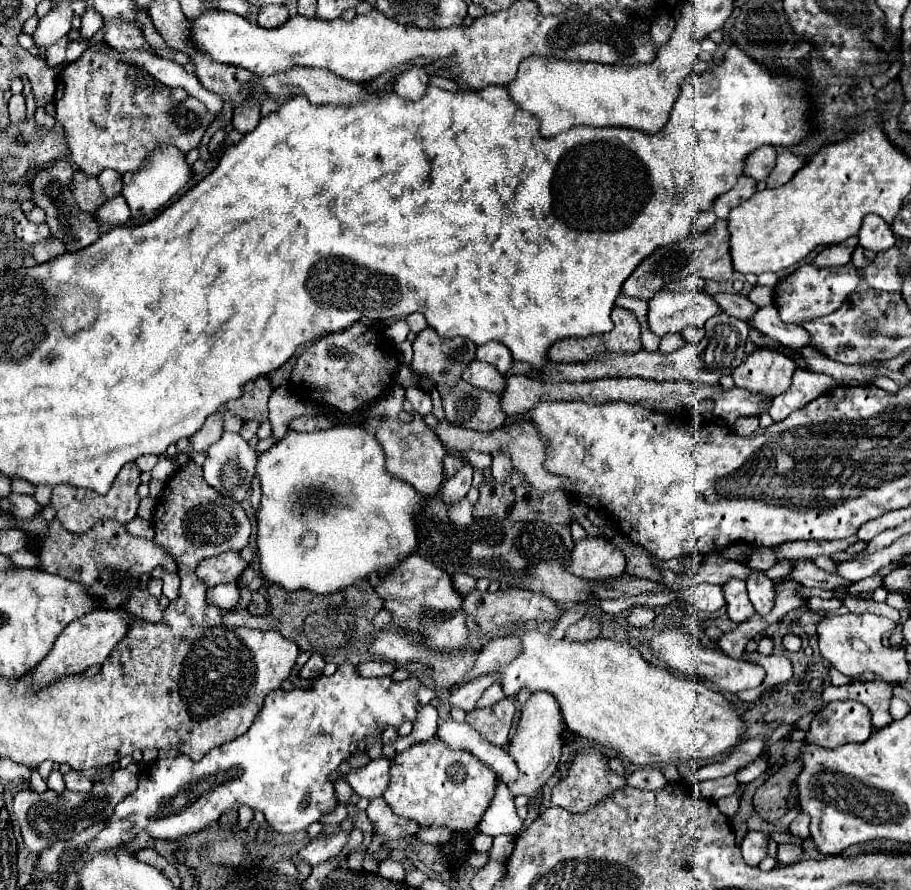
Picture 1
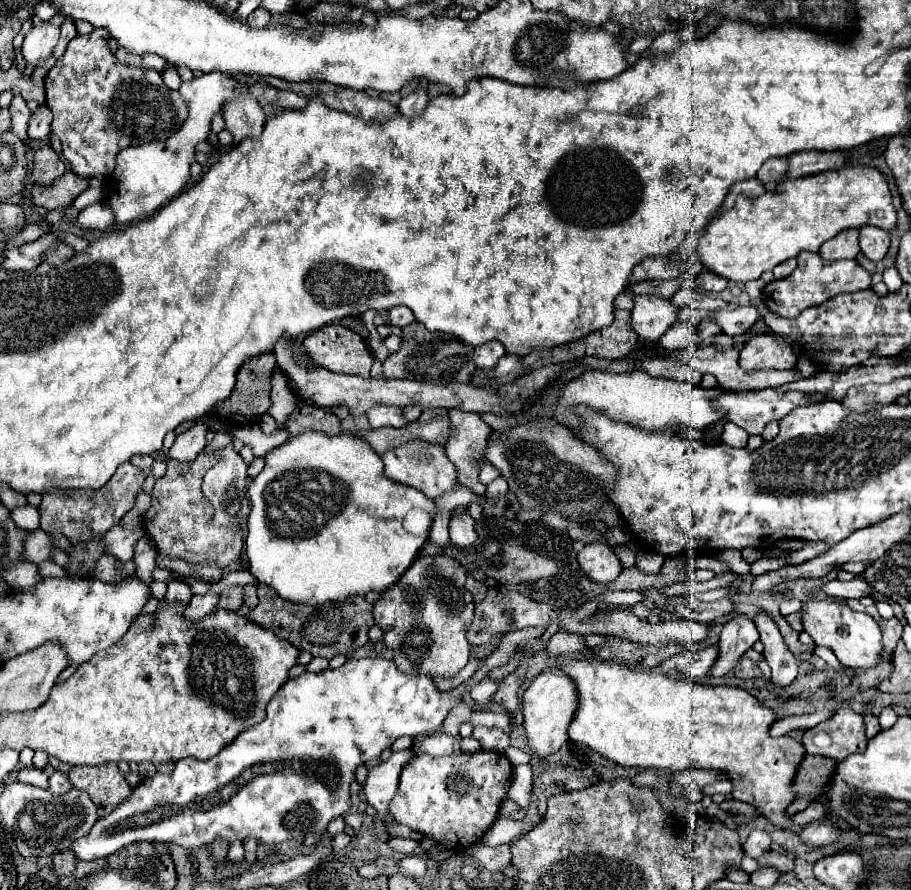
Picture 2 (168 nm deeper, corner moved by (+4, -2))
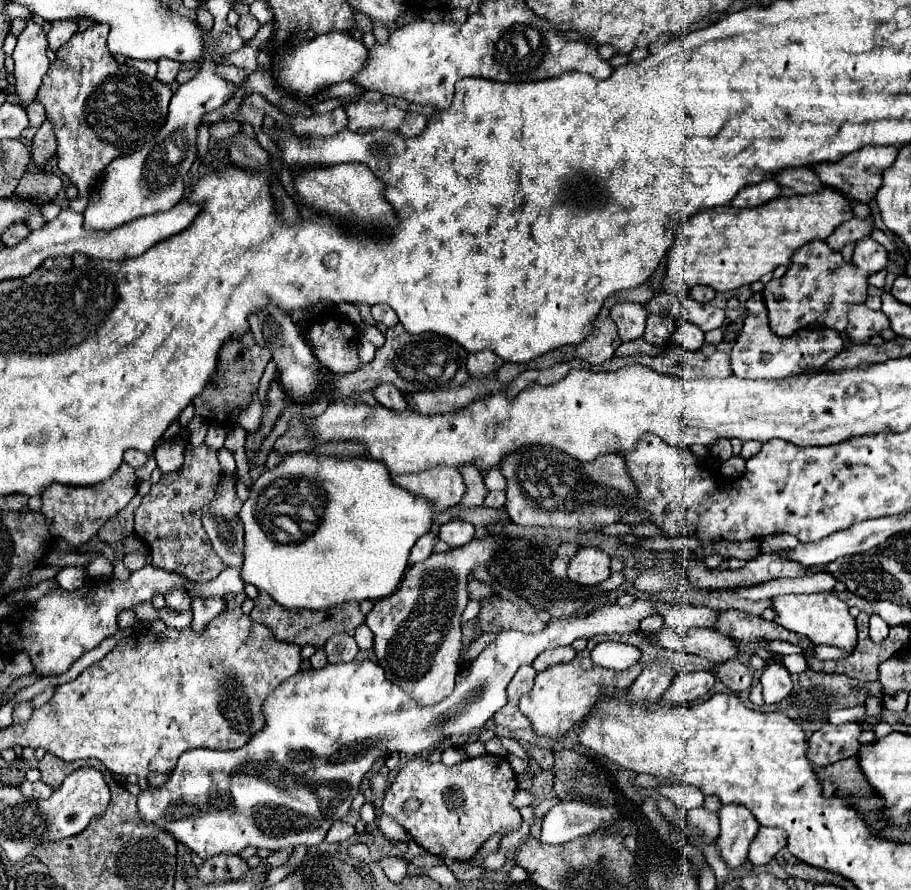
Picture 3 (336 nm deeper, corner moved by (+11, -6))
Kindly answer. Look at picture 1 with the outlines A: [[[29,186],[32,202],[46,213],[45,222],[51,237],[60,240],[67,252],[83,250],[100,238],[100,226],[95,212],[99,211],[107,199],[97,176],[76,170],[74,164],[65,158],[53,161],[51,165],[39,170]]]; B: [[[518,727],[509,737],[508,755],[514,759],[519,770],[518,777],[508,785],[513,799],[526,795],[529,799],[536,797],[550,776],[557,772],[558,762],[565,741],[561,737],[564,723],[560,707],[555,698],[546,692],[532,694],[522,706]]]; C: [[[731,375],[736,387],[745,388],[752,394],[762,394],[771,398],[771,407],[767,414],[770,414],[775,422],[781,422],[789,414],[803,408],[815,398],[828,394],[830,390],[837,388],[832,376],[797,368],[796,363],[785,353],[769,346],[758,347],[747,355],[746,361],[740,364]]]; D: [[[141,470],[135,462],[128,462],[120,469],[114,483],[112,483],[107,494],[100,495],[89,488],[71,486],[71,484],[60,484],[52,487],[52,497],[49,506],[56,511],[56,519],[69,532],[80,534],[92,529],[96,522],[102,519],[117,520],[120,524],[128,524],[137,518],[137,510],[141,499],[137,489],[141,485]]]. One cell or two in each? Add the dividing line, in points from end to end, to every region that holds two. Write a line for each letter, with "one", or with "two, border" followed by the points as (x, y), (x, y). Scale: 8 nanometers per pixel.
A: two, border (76, 170), (72, 174), (69, 185), (71, 195), (80, 209), (94, 214)
B: one
C: two, border (797, 368), (792, 373), (787, 388), (771, 399)
D: one

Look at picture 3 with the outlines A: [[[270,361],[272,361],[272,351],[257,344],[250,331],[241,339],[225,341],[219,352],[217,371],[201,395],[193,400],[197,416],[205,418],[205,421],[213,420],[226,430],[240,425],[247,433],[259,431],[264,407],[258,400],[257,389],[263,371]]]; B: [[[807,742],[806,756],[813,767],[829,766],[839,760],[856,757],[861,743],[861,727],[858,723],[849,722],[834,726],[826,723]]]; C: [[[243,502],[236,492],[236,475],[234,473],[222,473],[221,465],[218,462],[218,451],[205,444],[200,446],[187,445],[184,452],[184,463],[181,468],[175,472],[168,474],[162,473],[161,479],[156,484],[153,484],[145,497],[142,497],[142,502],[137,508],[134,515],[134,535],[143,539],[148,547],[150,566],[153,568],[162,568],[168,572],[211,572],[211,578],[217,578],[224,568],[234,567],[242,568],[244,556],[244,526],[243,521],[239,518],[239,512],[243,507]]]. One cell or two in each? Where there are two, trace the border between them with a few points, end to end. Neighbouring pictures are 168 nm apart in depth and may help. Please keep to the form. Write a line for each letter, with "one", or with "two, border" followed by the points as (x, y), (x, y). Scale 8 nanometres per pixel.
A: two, border (256, 394), (237, 417), (238, 424)
B: one
C: two, border (222, 473), (213, 488), (212, 497), (202, 508), (201, 524), (212, 549), (227, 567)

